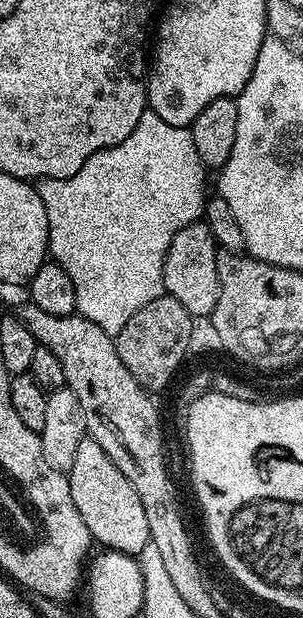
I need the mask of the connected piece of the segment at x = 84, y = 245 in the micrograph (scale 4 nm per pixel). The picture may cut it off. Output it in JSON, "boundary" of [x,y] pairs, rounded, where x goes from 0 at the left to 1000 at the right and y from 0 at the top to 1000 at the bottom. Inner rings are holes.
{"boundary":[[[485,178],[475,184],[462,184],[462,197],[449,197],[449,210],[436,210],[436,217],[409,223],[409,230],[366,239],[333,239],[317,249],[304,249],[304,256],[290,256],[290,262],[277,262],[277,269],[264,269],[264,275],[251,275],[251,282],[208,291],[122,293],[132,327],[145,327],[145,346],[158,346],[162,413],[175,426],[201,430],[224,443],[224,450],[238,450],[238,464],[251,468],[254,510],[290,515],[290,521],[317,521],[330,534],[383,540],[409,534],[409,521],[422,521],[422,515],[436,515],[436,508],[449,508],[462,495],[488,495],[502,482],[528,482],[541,476],[541,424],[554,411],[554,398],[568,398],[568,385],[581,385],[597,369],[670,354],[686,322],[680,285],[686,273],[660,262],[660,249],[647,249],[647,230],[634,230],[624,206],[568,204],[568,197],[541,197],[528,184]]]}

